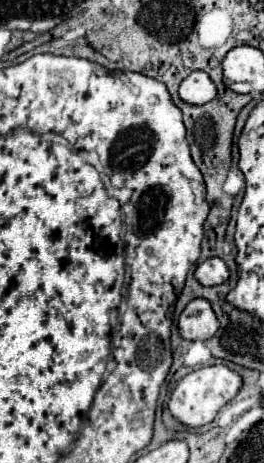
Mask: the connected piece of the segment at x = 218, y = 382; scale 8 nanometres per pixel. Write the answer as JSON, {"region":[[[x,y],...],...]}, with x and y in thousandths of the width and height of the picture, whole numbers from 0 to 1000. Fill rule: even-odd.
{"region":[[[818,786],[818,790],[780,790],[780,795],[758,795],[742,803],[720,803],[705,808],[689,821],[674,821],[652,855],[644,855],[644,890],[659,903],[674,903],[689,916],[705,920],[773,920],[773,916],[795,916],[826,886],[864,873],[917,838],[924,821],[902,803],[871,799],[856,786]]]}

